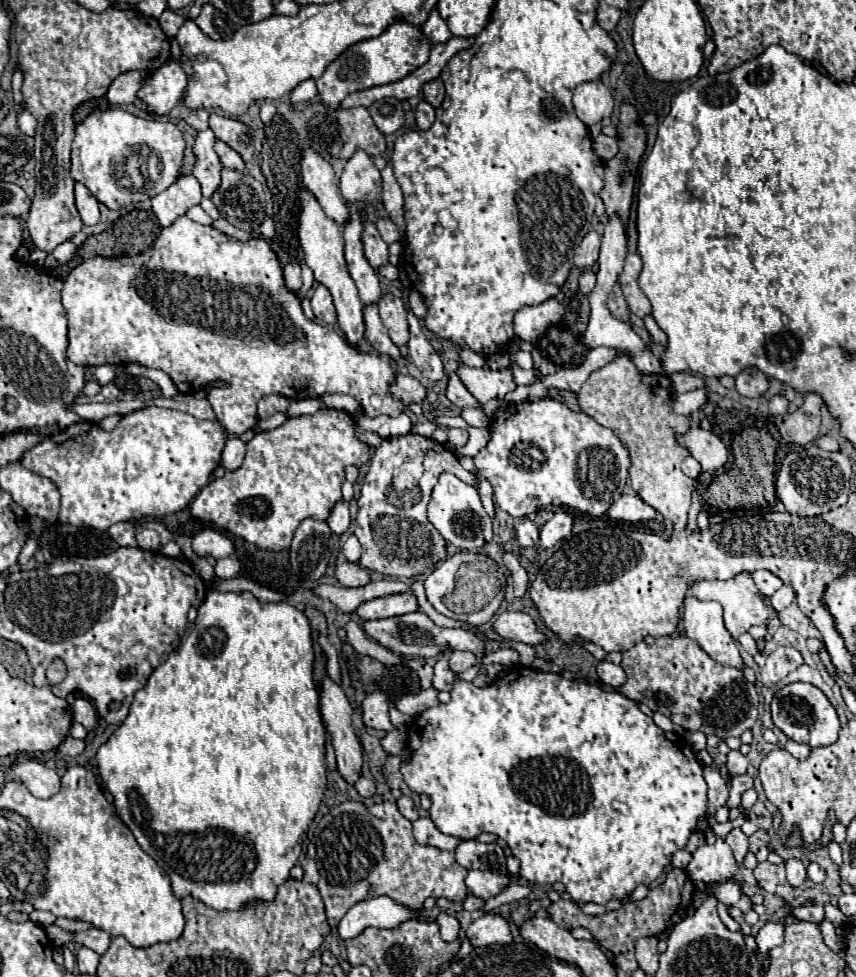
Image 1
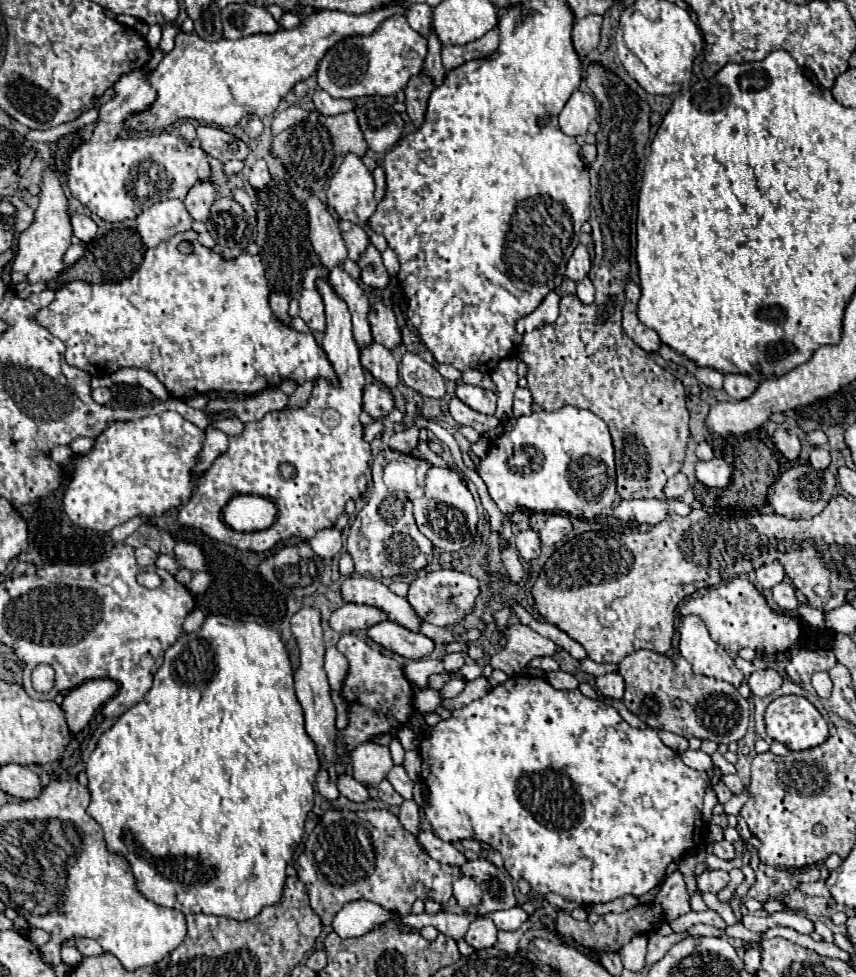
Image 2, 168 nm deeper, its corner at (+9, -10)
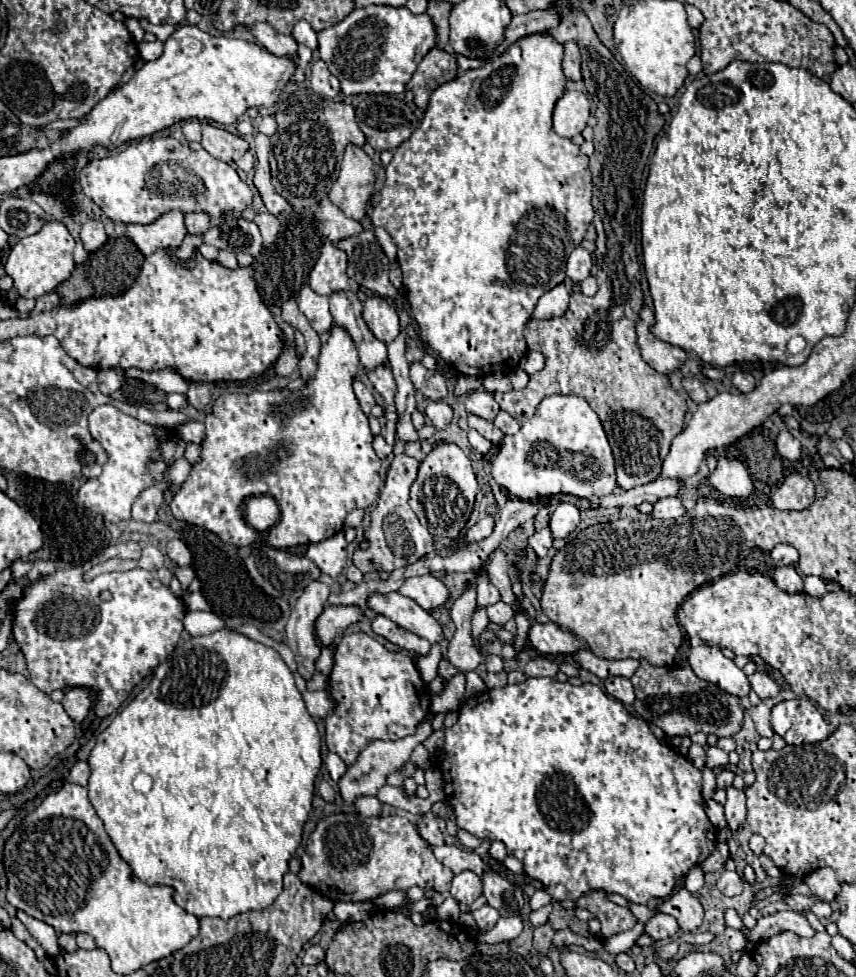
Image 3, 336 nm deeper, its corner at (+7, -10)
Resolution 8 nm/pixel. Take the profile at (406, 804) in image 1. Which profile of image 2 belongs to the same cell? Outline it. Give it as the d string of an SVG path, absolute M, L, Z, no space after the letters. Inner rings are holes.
M406 800L402 806L400 806L400 814L398 814L398 820L402 822L404 828L408 828L408 832L412 832L414 836L420 834L420 808L414 800Z

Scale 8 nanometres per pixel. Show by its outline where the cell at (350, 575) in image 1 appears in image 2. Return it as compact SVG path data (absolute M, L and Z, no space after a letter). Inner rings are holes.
M352 574L342 582L342 598L344 598L344 602L374 606L374 608L382 610L388 616L388 620L392 620L412 632L420 632L422 620L420 620L420 616L416 616L410 602L406 598L390 592L388 586L384 586L380 580Z

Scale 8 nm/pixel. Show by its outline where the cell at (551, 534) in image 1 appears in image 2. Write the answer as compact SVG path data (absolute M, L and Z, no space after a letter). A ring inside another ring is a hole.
M552 514L546 520L546 526L540 530L540 540L544 546L553 546L562 541L562 538L572 530L570 516L566 514Z

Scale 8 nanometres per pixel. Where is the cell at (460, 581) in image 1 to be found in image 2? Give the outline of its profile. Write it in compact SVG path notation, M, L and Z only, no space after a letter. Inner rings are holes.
M438 570L412 580L406 598L424 622L430 622L434 626L448 626L460 622L472 610L478 592L480 592L480 584L470 574L456 572L456 570Z

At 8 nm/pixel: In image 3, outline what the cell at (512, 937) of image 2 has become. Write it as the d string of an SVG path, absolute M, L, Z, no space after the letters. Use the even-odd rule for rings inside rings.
M550 903L537 911L531 912L529 920L534 926L545 924L548 921L551 911L552 904Z

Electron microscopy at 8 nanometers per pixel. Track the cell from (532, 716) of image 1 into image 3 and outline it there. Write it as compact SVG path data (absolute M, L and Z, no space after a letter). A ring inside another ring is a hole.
M526 678L522 684L494 688L472 696L460 708L458 722L452 728L446 728L444 746L436 754L434 766L442 772L444 794L450 802L450 808L454 810L458 828L482 840L504 842L508 854L516 856L522 862L526 876L542 882L546 892L560 902L576 902L582 894L588 894L592 890L616 892L626 900L640 904L646 904L650 898L666 898L670 896L676 880L684 876L692 866L702 864L716 846L716 828L704 812L704 798L700 794L702 770L696 768L688 758L678 754L670 744L660 742L644 720L638 720L626 710L626 706L620 700L604 694L604 690L600 690L594 684L572 686L570 682L562 684L554 678Z

